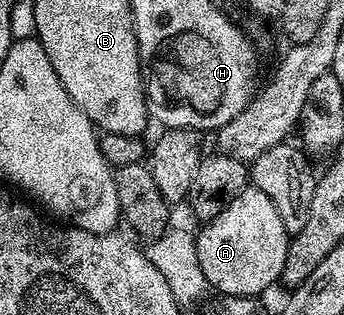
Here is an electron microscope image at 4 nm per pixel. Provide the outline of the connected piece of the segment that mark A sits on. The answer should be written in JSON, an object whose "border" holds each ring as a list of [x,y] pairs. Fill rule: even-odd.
{"border":[[[247,185],[245,190],[240,191],[232,201],[226,205],[224,212],[220,212],[220,216],[216,216],[210,222],[205,223],[201,227],[202,231],[197,231],[196,241],[198,243],[198,255],[200,256],[200,268],[206,277],[207,287],[218,289],[219,295],[225,296],[231,294],[237,298],[253,298],[255,296],[265,295],[265,290],[269,288],[273,282],[277,283],[282,276],[284,268],[284,256],[288,256],[288,248],[290,247],[291,235],[287,234],[284,223],[280,220],[280,212],[276,212],[276,204],[272,204],[272,200],[268,200],[268,196],[264,196],[264,192],[260,192],[254,185]]]}

